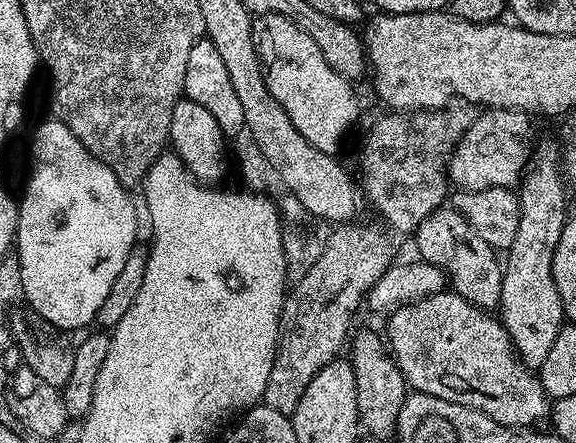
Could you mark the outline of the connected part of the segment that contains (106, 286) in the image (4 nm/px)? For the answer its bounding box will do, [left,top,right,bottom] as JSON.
[17,117,139,333]

